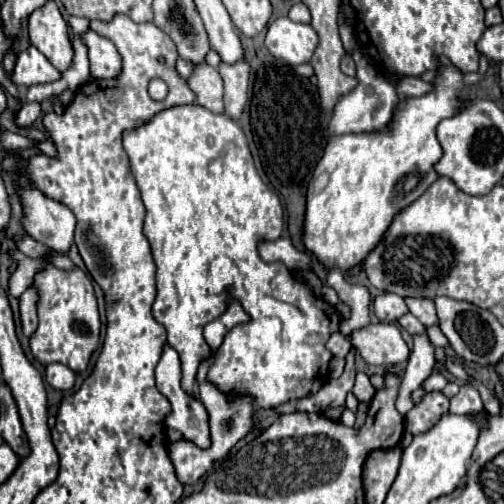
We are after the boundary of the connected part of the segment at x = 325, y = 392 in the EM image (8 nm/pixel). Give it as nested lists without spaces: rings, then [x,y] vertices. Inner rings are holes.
[[[350,351],[346,355],[346,369],[338,379],[330,379],[316,395],[304,397],[304,399],[296,399],[296,401],[288,401],[284,405],[278,407],[280,413],[288,413],[288,411],[326,411],[332,407],[342,407],[344,399],[348,395],[348,391],[354,385],[354,351]]]

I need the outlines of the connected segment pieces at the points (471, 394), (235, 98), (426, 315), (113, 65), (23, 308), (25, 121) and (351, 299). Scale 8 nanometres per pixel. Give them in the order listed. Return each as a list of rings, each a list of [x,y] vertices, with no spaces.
[[[464,384],[456,396],[450,399],[449,411],[452,414],[465,415],[477,413],[484,406],[480,394],[471,384]]]
[[[244,57],[240,63],[220,63],[218,71],[224,79],[224,109],[232,119],[238,119],[248,99],[248,61]]]
[[[412,297],[412,299],[406,299],[406,305],[408,305],[408,311],[412,315],[416,315],[426,327],[438,323],[432,299],[416,299],[416,297]]]
[[[92,29],[84,31],[82,35],[84,45],[88,47],[90,59],[90,73],[98,79],[112,79],[120,73],[120,55],[112,41],[94,33]]]
[[[26,289],[20,297],[20,321],[22,321],[22,331],[26,337],[32,337],[38,325],[38,317],[36,317],[36,291],[34,289]]]
[[[28,103],[24,105],[18,113],[16,113],[16,123],[20,127],[28,127],[32,121],[36,121],[36,117],[40,115],[40,103]]]
[[[332,269],[326,277],[326,285],[332,287],[338,297],[352,307],[352,317],[348,321],[340,323],[340,333],[348,335],[354,329],[360,329],[370,323],[370,293],[362,285],[350,285],[344,281],[344,275],[340,269]]]

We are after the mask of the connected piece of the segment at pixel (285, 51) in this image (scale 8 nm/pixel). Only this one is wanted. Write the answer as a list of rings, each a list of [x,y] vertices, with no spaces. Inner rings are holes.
[[[288,17],[276,19],[266,33],[266,47],[288,65],[308,63],[318,45],[318,35],[310,23],[294,23]]]

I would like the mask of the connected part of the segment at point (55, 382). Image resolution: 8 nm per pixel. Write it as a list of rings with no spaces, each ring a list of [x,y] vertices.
[[[50,363],[50,365],[46,365],[46,381],[48,381],[54,389],[68,391],[68,389],[72,389],[72,385],[74,385],[74,381],[76,381],[76,373],[74,373],[68,365]]]

